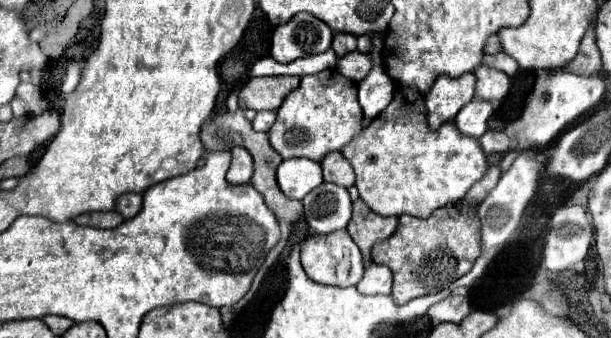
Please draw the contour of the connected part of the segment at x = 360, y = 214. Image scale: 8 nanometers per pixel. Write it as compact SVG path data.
M358 199L352 205L352 219L348 223L348 233L360 247L366 263L370 263L370 249L374 243L388 239L398 225L398 217L382 217L370 211L370 207Z

